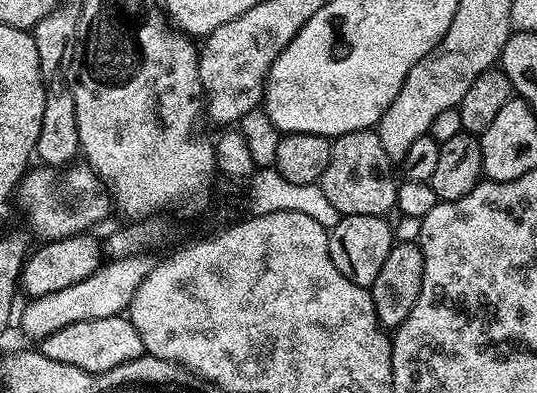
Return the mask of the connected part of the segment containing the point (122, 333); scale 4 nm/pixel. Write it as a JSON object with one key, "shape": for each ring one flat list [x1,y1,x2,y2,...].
{"shape":[[127,315,69,323,68,326,61,327,48,337,42,338,37,349,49,359,57,359,57,363,76,365,90,373,104,373,121,363,129,363,144,356,141,335,137,335,137,327,133,327,131,318]]}

